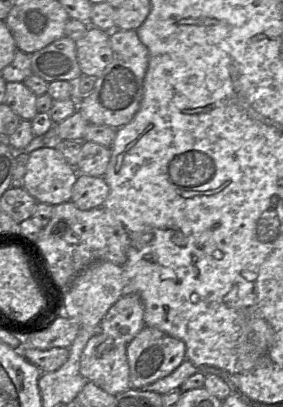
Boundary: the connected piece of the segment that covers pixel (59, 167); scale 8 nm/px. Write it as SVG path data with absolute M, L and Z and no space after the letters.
M57 148L32 151L26 163L23 188L39 203L52 206L71 201L78 174Z

